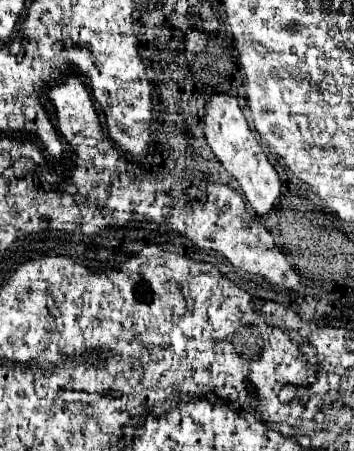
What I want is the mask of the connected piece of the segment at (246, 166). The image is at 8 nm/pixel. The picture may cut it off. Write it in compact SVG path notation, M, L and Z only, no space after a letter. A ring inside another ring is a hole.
M214 94L210 98L210 104L206 106L206 116L204 116L204 136L216 158L222 162L226 172L234 176L244 192L244 198L248 204L262 216L268 214L270 210L276 208L280 194L282 194L282 180L276 172L276 168L268 162L268 156L264 154L262 146L254 138L242 108L238 106L238 100L230 94Z

